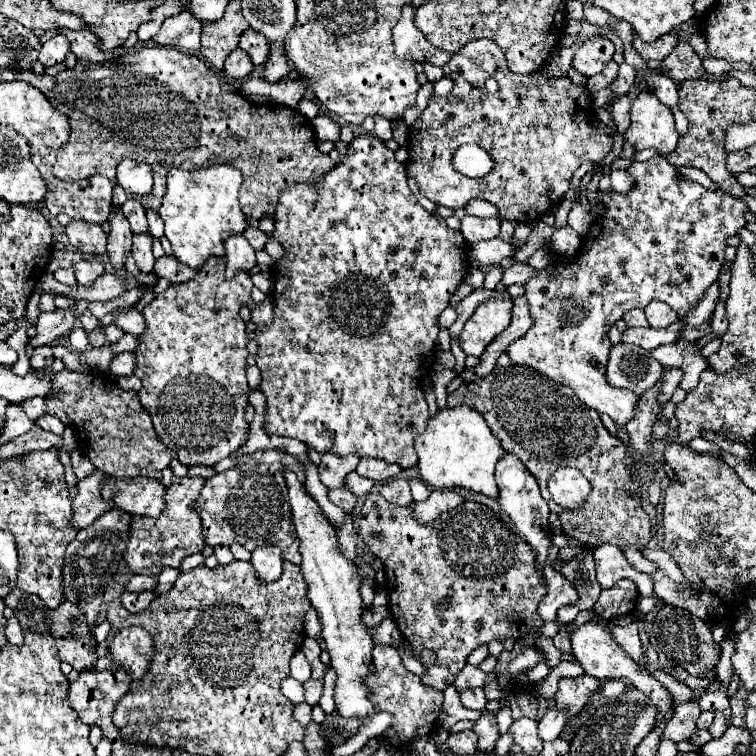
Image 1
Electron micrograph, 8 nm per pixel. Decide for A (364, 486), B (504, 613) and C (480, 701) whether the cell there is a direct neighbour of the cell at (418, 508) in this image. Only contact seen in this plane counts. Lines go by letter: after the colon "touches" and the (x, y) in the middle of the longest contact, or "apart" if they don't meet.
A: apart
B: touches (436, 517)
C: apart

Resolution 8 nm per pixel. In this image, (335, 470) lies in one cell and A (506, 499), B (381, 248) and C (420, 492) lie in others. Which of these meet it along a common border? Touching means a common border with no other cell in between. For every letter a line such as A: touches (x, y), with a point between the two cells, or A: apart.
A: apart
B: touches (341, 456)
C: apart

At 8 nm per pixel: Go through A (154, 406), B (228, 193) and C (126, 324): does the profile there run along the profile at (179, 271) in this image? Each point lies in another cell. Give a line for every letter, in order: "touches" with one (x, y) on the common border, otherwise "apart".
A: touches (187, 280)
B: touches (183, 263)
C: apart

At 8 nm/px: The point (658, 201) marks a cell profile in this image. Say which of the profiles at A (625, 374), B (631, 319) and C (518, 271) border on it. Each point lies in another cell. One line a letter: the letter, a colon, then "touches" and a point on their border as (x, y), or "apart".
A: touches (610, 383)
B: touches (631, 309)
C: touches (530, 277)

